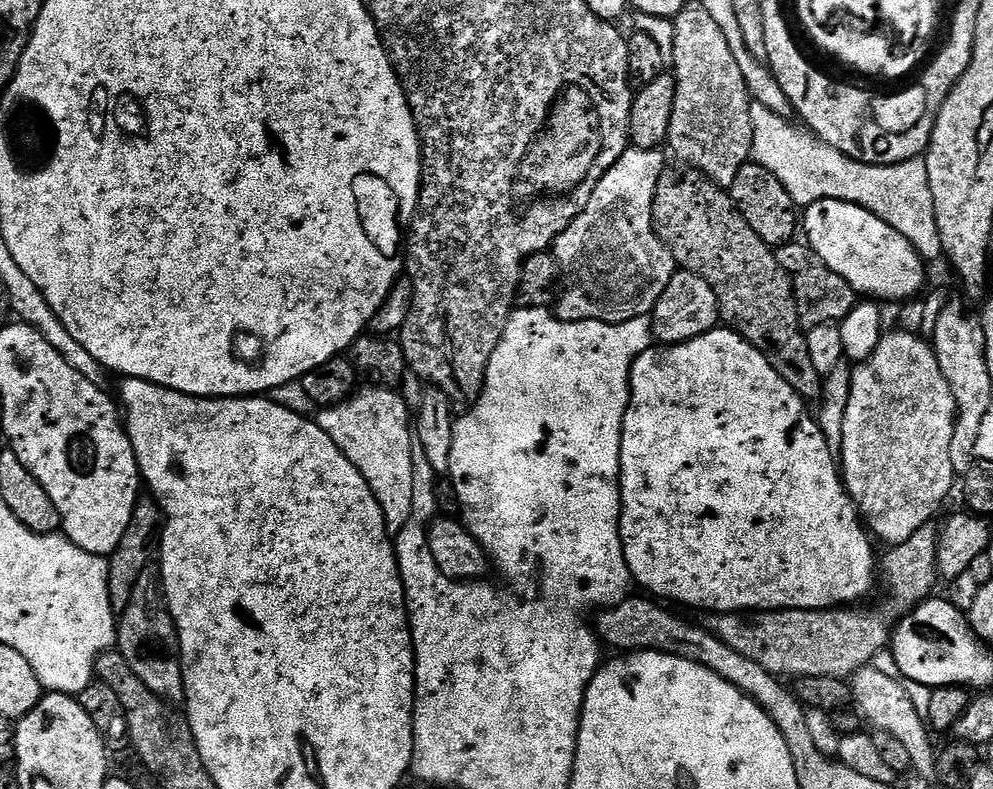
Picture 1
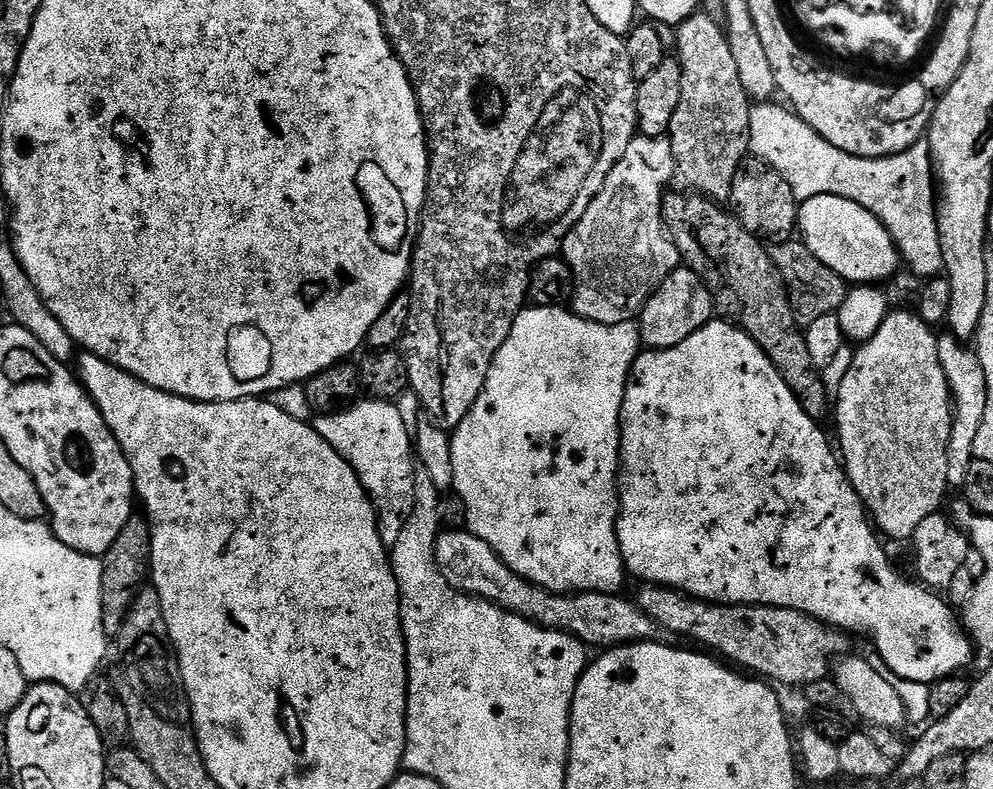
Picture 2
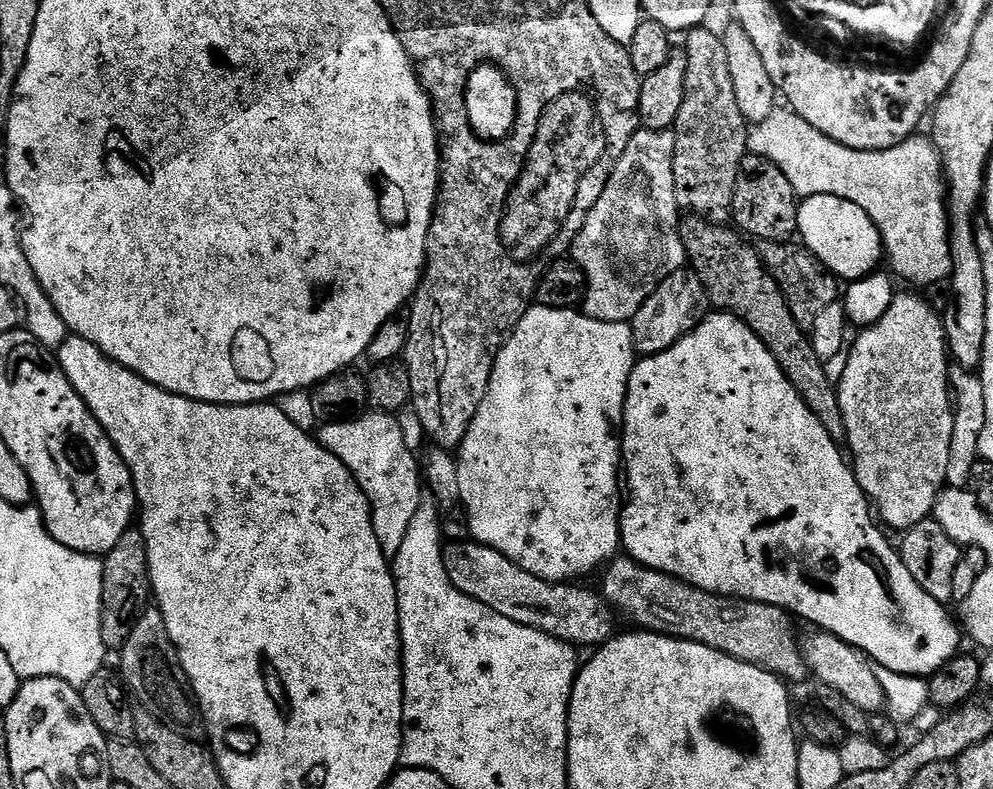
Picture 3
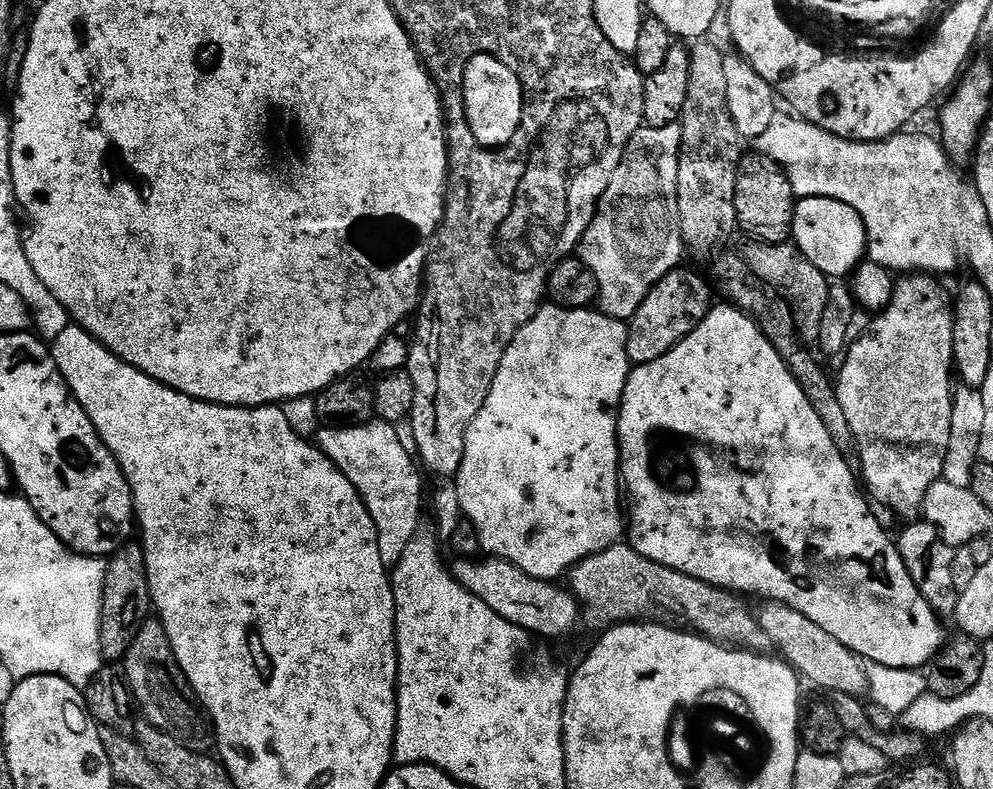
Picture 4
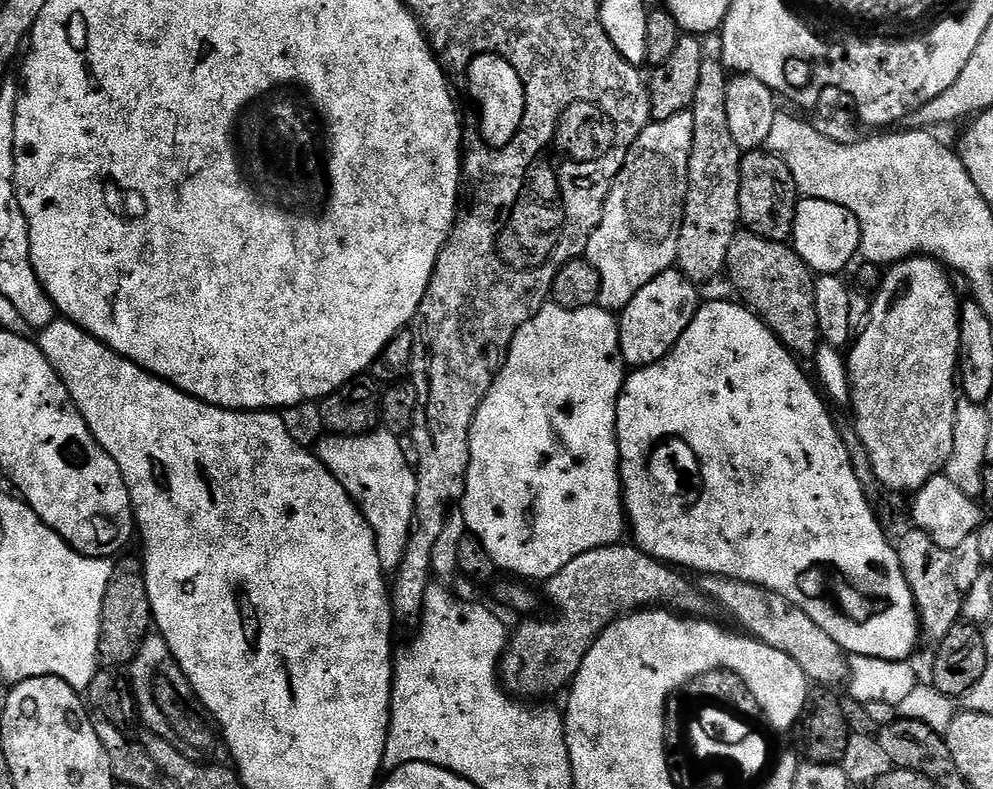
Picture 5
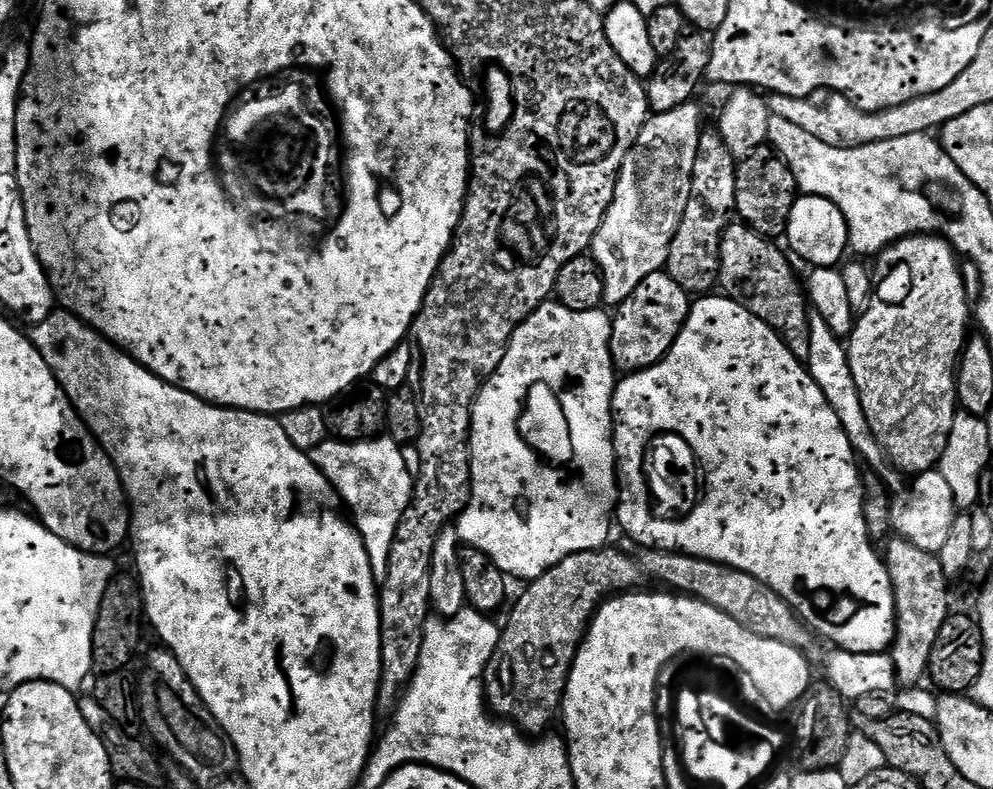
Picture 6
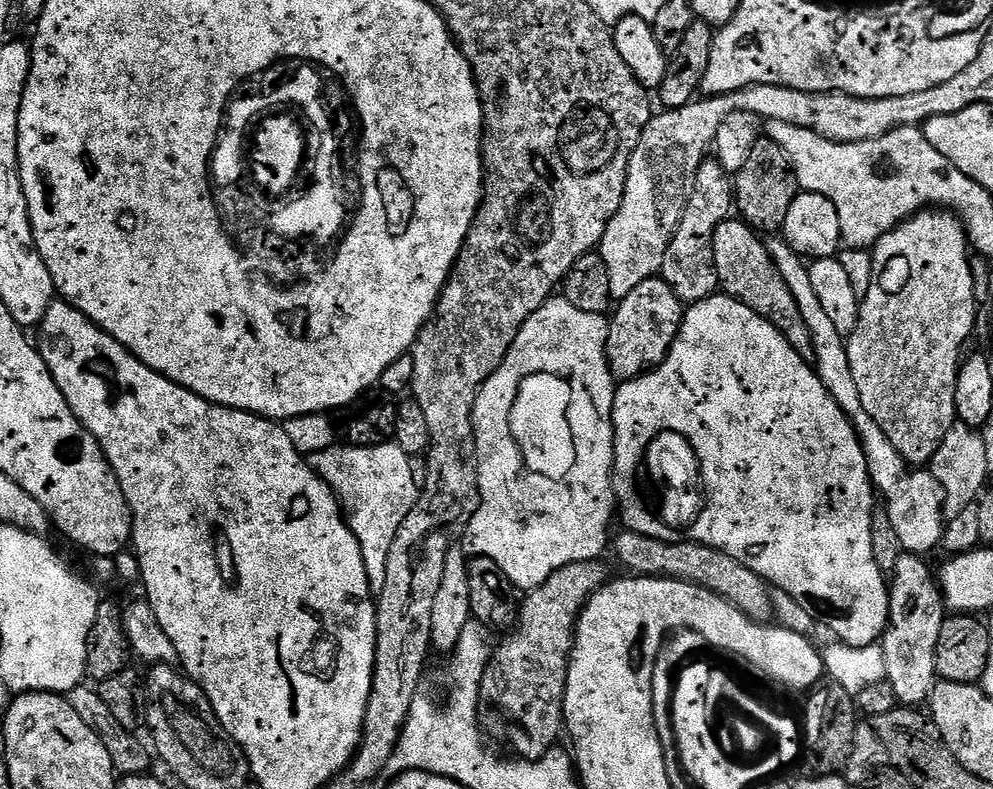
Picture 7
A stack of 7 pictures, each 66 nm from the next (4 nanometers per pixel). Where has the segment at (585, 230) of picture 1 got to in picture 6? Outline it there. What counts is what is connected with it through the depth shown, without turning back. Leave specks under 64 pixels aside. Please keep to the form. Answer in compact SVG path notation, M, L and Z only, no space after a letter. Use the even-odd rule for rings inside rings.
M696 102L683 104L678 106L678 110L649 115L634 146L626 154L612 204L606 210L602 226L594 234L590 249L592 259L598 262L604 275L605 305L618 306L626 302L626 298L638 290L644 279L650 278L650 274L661 271L667 265L674 234L678 234L682 214L686 214L686 202L690 202L694 158L698 158L698 142L702 131L698 105Z

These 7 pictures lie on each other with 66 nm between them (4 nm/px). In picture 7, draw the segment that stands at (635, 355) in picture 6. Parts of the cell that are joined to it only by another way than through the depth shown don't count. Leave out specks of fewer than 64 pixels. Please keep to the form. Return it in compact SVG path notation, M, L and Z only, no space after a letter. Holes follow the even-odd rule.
M653 278L642 282L642 286L634 286L634 290L630 290L630 294L626 294L626 298L615 305L610 316L606 358L612 379L617 382L637 380L661 364L680 332L685 311L684 301L674 294L674 290L662 278Z

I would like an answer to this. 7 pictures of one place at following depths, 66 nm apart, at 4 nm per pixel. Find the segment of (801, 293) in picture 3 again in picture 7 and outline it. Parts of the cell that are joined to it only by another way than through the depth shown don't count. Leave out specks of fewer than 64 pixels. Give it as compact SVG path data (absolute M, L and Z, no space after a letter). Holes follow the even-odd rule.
M726 219L718 226L718 230L714 230L714 266L720 279L719 291L723 295L733 296L735 300L750 306L750 310L769 320L783 334L786 342L798 350L802 359L815 361L810 326L806 326L806 321L802 319L802 310L798 310L798 302L794 294L790 294L790 286L778 272L767 243L743 220Z

